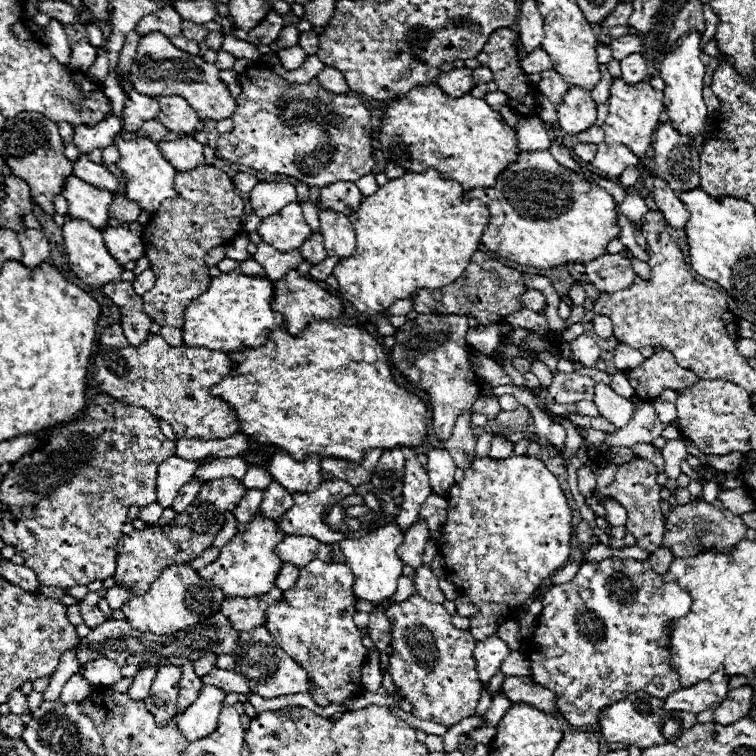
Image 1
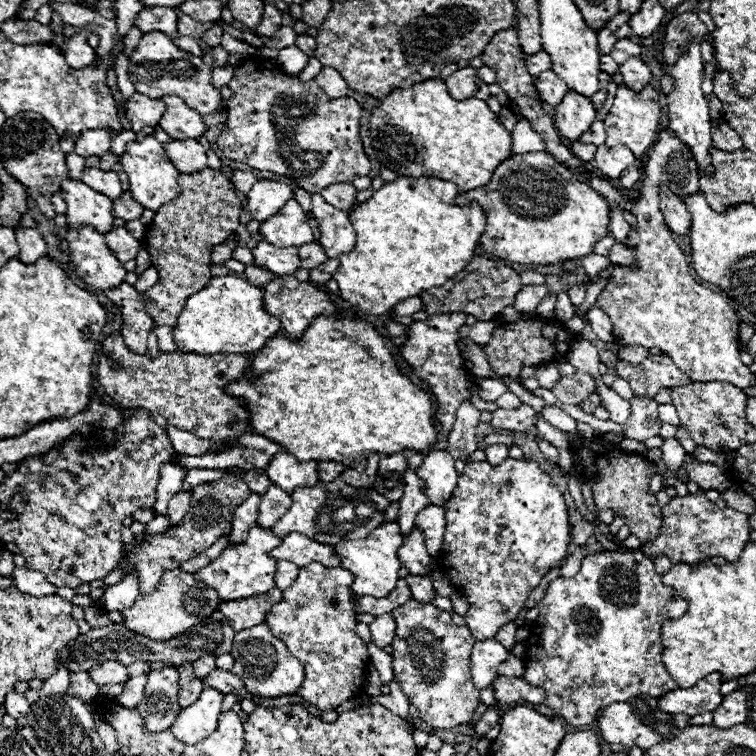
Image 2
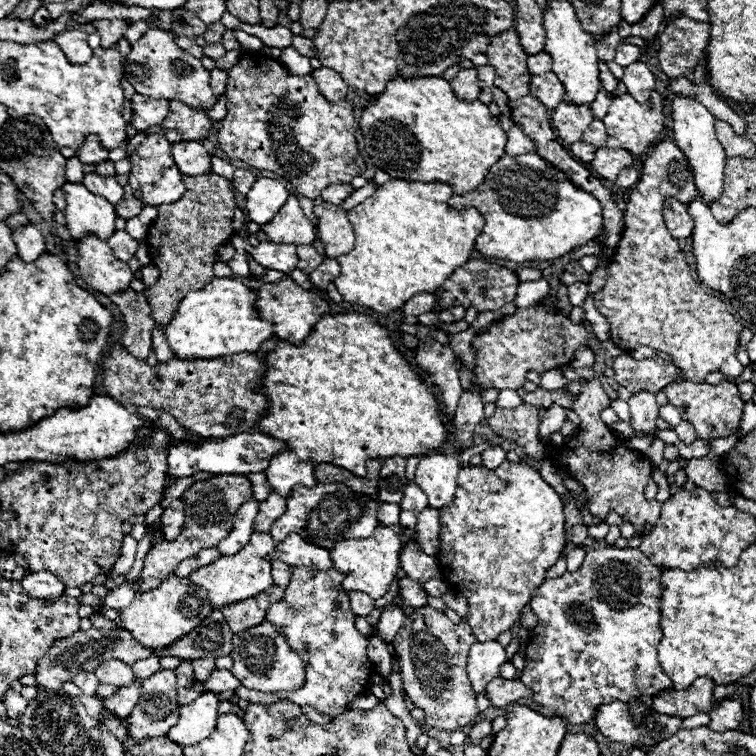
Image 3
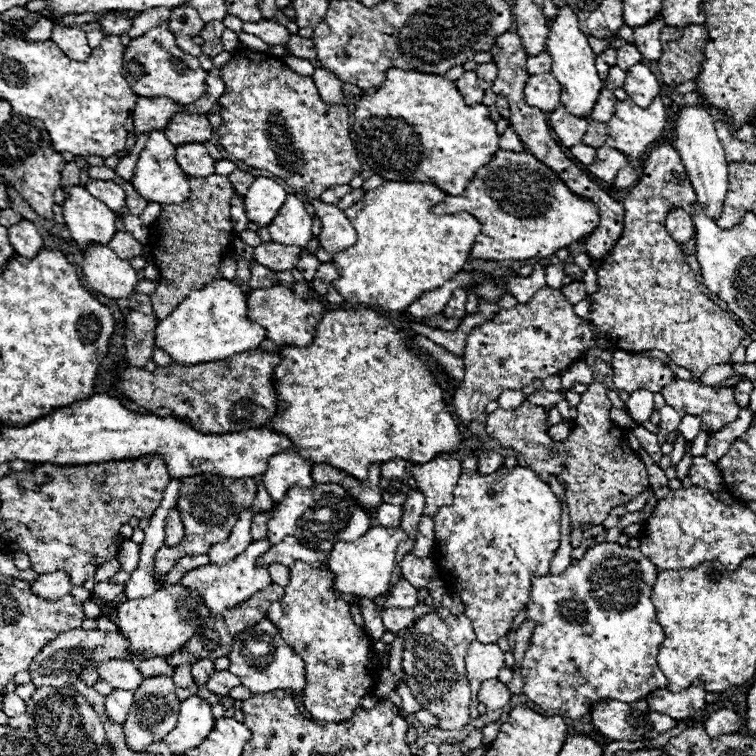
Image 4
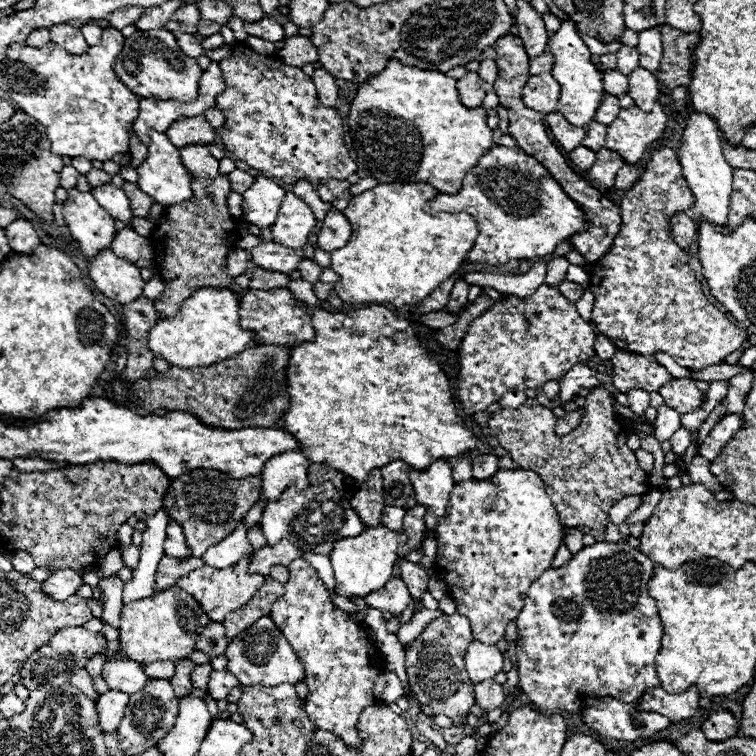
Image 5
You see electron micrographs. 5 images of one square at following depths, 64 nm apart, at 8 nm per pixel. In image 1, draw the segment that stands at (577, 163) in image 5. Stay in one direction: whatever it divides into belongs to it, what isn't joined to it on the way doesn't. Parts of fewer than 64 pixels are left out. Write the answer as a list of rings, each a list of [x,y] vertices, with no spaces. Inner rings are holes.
[[[576,142],[572,146],[572,150],[574,150],[574,154],[576,154],[578,160],[590,162],[594,158],[594,154],[596,154],[596,144],[580,144],[580,142]]]

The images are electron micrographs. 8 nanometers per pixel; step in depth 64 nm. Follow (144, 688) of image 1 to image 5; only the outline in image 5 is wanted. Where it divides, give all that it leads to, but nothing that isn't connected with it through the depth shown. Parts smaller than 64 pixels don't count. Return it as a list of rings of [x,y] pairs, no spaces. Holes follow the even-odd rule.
[[[108,690],[106,694],[100,694],[100,698],[96,702],[96,712],[98,712],[102,734],[110,734],[118,728],[122,716],[124,716],[126,704],[128,704],[128,694],[124,694],[124,692]]]

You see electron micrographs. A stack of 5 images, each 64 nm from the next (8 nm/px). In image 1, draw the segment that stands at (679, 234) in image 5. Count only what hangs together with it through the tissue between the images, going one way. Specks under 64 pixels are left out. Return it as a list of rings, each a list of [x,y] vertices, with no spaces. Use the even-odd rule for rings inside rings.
[[[654,178],[652,198],[654,198],[656,206],[660,208],[660,212],[664,214],[666,222],[668,222],[674,230],[684,230],[684,228],[686,228],[686,222],[688,222],[690,214],[688,214],[688,210],[684,208],[684,204],[680,202],[680,198],[676,196],[676,192],[666,184],[666,180]]]

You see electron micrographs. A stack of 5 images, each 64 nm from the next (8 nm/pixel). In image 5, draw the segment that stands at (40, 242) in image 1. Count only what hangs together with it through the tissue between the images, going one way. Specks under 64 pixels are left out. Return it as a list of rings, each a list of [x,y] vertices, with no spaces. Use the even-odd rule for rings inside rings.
[[[16,218],[4,230],[8,236],[10,248],[18,254],[30,254],[30,250],[34,250],[40,244],[40,238],[38,238],[34,226],[24,218]]]

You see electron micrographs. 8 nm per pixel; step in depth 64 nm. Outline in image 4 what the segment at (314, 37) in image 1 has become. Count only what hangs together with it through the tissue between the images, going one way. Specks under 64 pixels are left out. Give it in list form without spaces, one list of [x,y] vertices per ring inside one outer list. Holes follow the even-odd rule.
[[[292,34],[288,44],[286,44],[288,54],[296,56],[296,58],[304,58],[304,60],[314,60],[316,58],[316,48],[312,44],[312,38],[302,38],[298,34]]]

